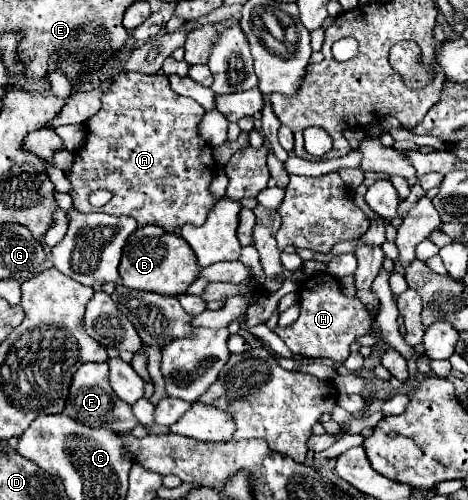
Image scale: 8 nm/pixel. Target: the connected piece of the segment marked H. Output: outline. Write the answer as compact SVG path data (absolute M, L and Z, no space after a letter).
M326 272L308 278L302 286L302 308L300 316L288 328L276 328L274 332L282 336L286 346L304 358L330 358L334 362L344 362L350 354L350 344L356 338L372 330L372 316L366 312L358 298L348 298L342 294L338 280Z

